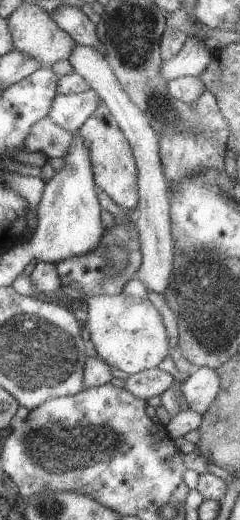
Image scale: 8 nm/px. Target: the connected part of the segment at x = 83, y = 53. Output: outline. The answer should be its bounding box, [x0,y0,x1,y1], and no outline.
[69,44,174,296]

